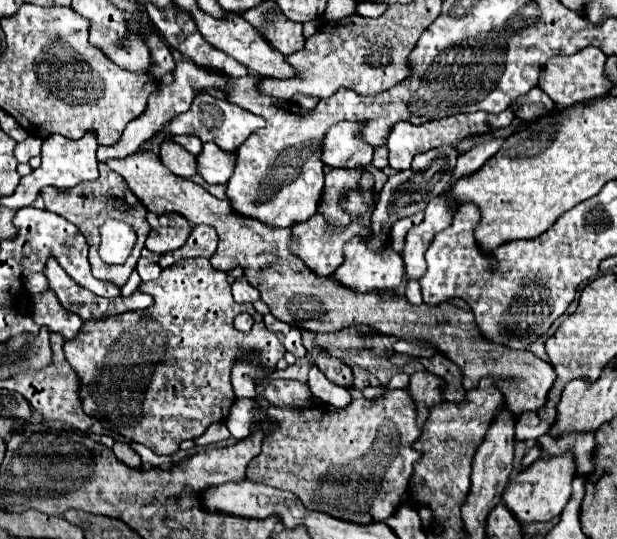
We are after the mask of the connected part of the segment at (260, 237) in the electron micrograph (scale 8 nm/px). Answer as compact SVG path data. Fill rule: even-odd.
M137 152L123 160L107 160L107 166L117 172L133 194L145 204L145 208L157 216L177 212L187 222L209 224L217 230L219 244L211 258L215 270L229 272L235 266L245 270L245 278L261 292L261 300L271 308L271 314L295 328L309 332L337 332L347 326L369 326L383 336L399 336L407 342L421 342L437 352L445 354L451 362L461 366L463 386L471 390L485 374L505 374L515 378L513 382L499 382L507 398L507 410L519 416L529 410L539 410L547 402L547 394L555 382L555 370L545 360L533 356L529 350L507 350L505 346L493 346L481 338L473 314L457 308L449 302L441 306L411 306L407 298L393 296L385 302L377 292L353 292L343 288L333 278L317 278L297 256L289 254L289 230L269 228L253 218L241 218L233 214L229 200L211 196L201 186L187 178L175 176L161 166L159 158L151 152Z

